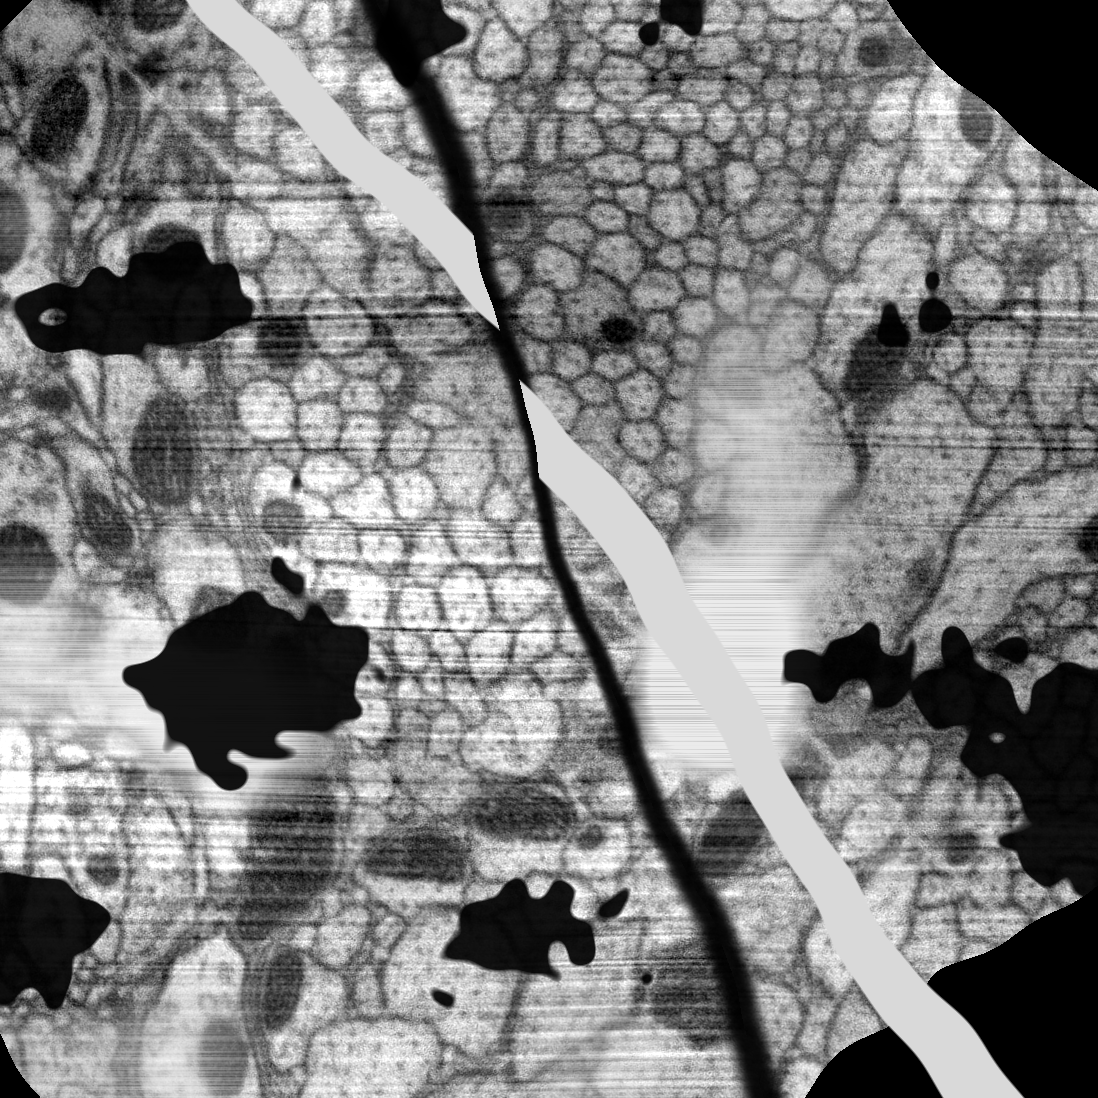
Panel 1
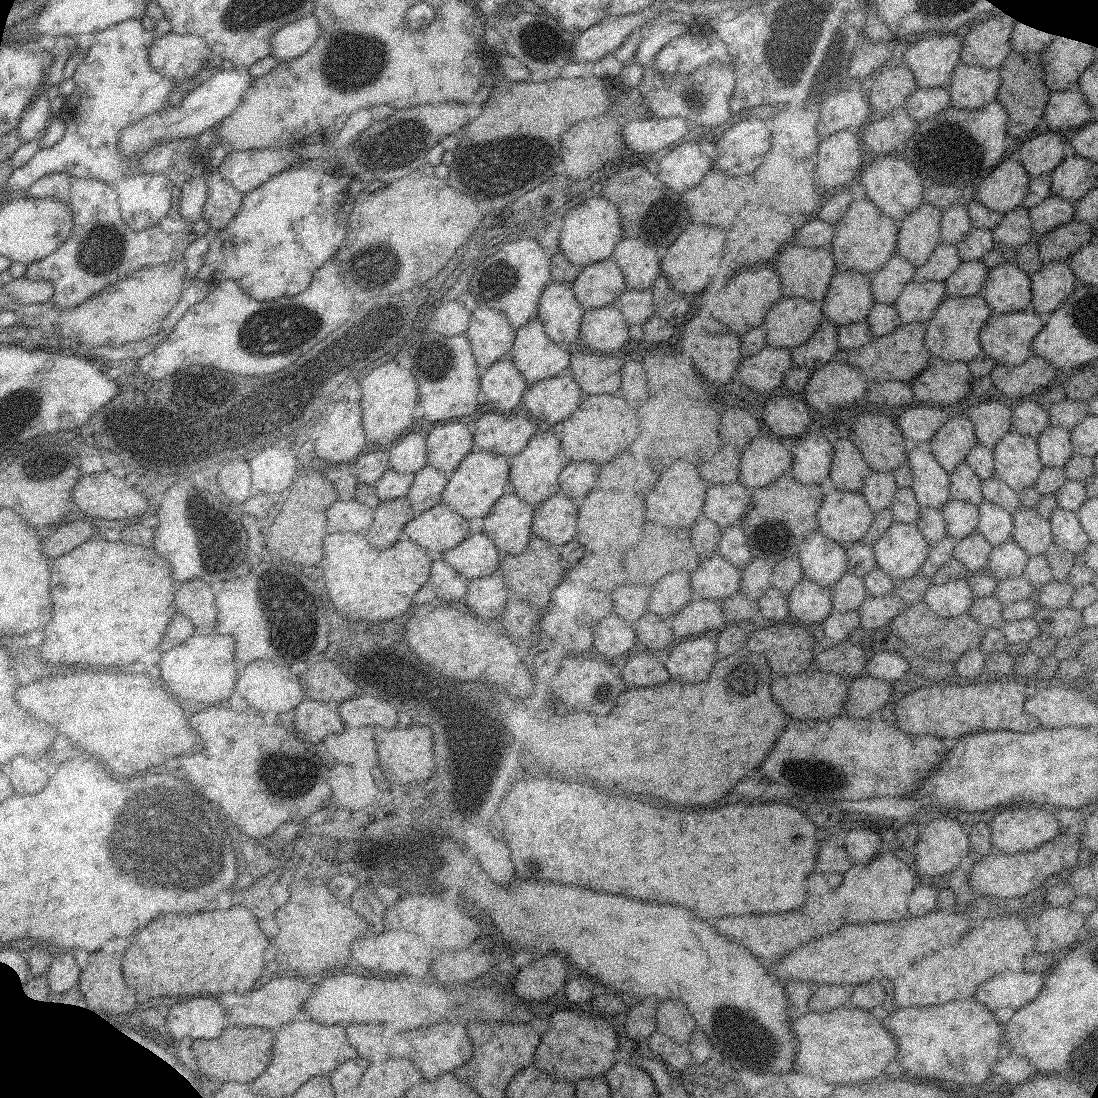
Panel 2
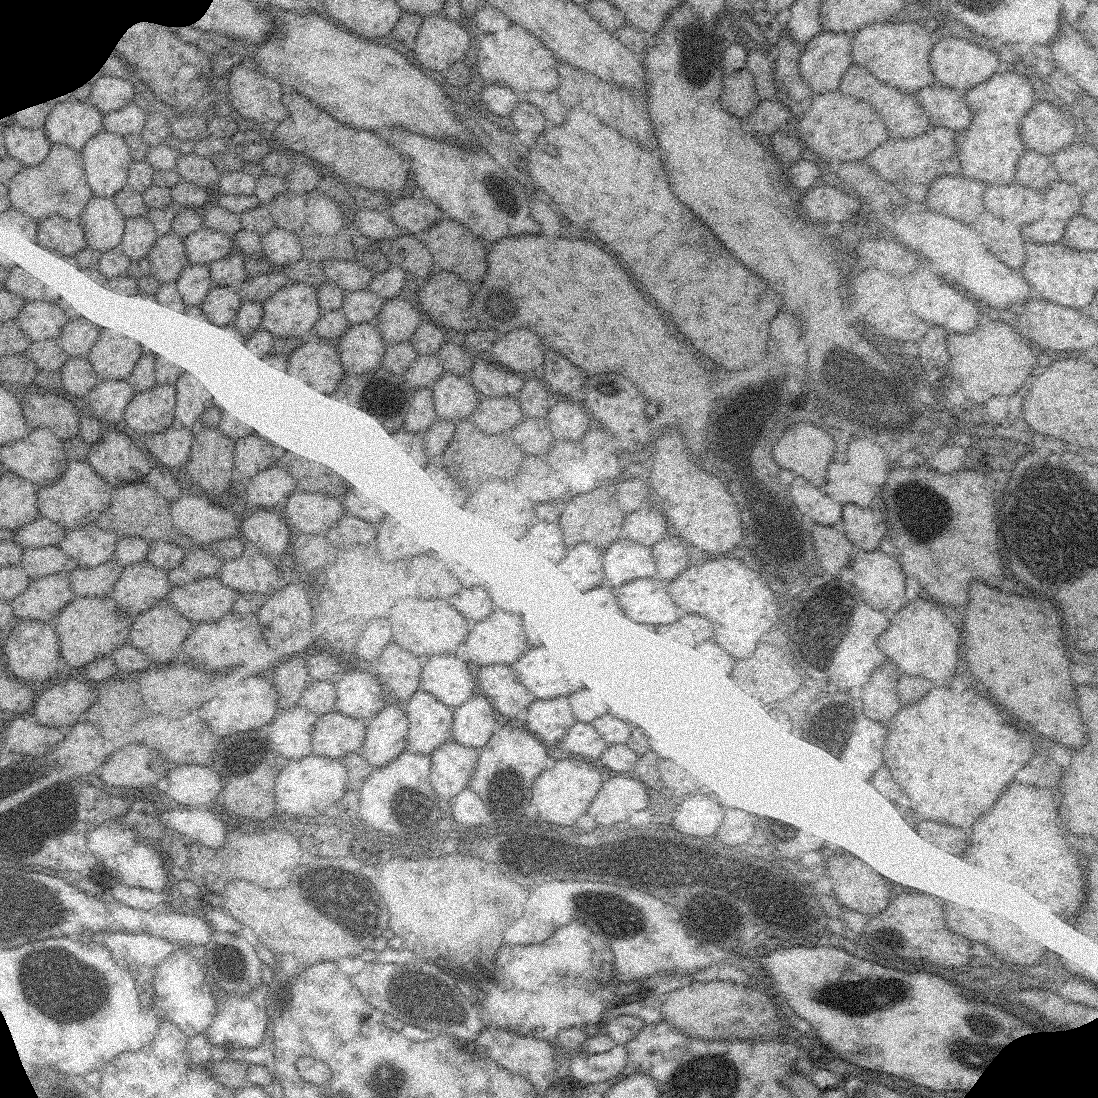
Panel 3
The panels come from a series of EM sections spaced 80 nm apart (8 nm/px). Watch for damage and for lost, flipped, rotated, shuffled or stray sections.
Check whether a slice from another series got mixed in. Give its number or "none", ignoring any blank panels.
none

